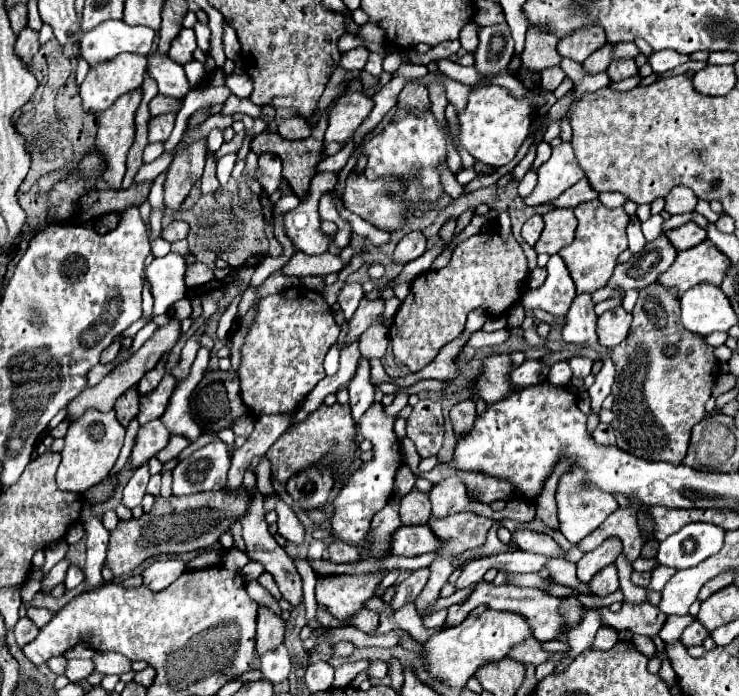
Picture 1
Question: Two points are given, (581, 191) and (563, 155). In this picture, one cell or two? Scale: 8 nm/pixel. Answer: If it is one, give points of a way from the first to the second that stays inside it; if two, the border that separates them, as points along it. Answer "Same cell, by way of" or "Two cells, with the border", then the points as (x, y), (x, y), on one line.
Two cells, with the border (549, 201), (557, 199), (559, 195), (562, 195), (569, 187), (575, 185), (577, 181), (580, 181), (585, 176)

